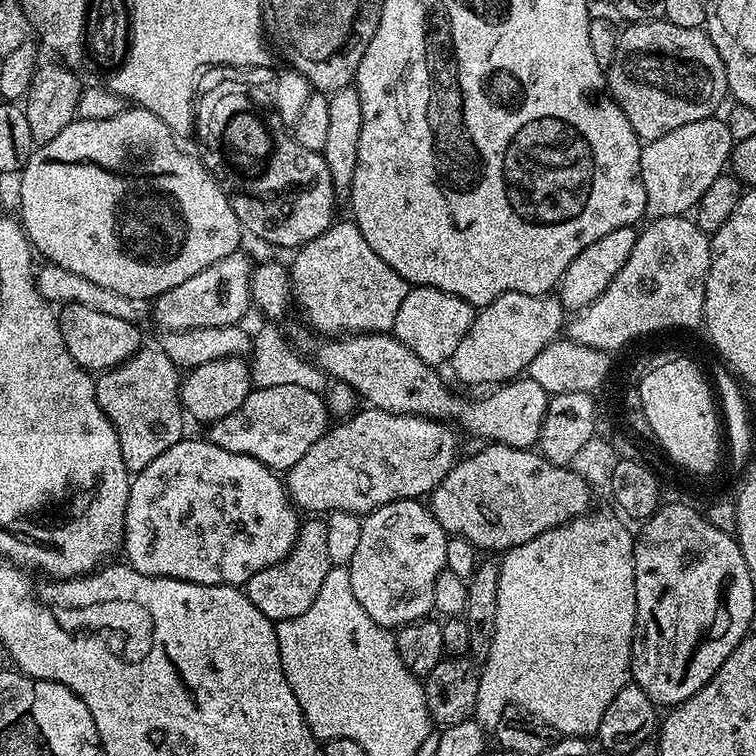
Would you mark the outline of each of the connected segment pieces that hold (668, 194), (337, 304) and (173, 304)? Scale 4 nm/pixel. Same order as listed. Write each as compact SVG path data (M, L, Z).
M716 117L678 126L669 134L647 141L641 147L639 156L639 169L642 170L647 194L647 213L654 218L689 213L710 183L725 171L734 144L724 120Z
M354 222L347 223L333 223L293 255L296 257L290 263L290 279L295 303L300 303L305 322L314 331L325 332L323 335L328 338L366 332L391 333L410 285L370 250L370 242L362 238L362 230Z
M240 250L230 253L226 258L222 258L222 262L214 262L214 266L206 266L206 270L194 274L194 278L186 278L186 282L174 286L174 290L166 290L161 296L155 297L150 308L151 319L153 321L156 319L164 332L188 331L196 327L239 325L252 304L252 269L254 267L253 261L248 261L242 253L243 251Z

